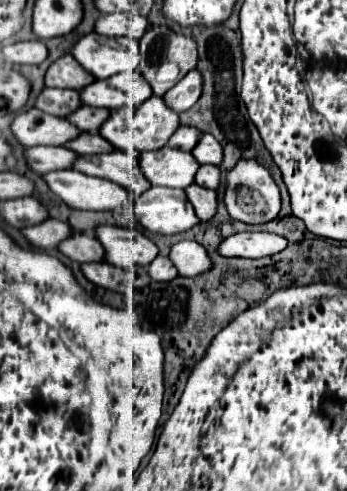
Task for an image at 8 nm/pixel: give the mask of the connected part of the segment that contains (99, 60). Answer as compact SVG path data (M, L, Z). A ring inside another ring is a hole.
M88 33L72 47L70 53L94 79L108 79L126 67L132 69L138 65L138 41L130 37Z

